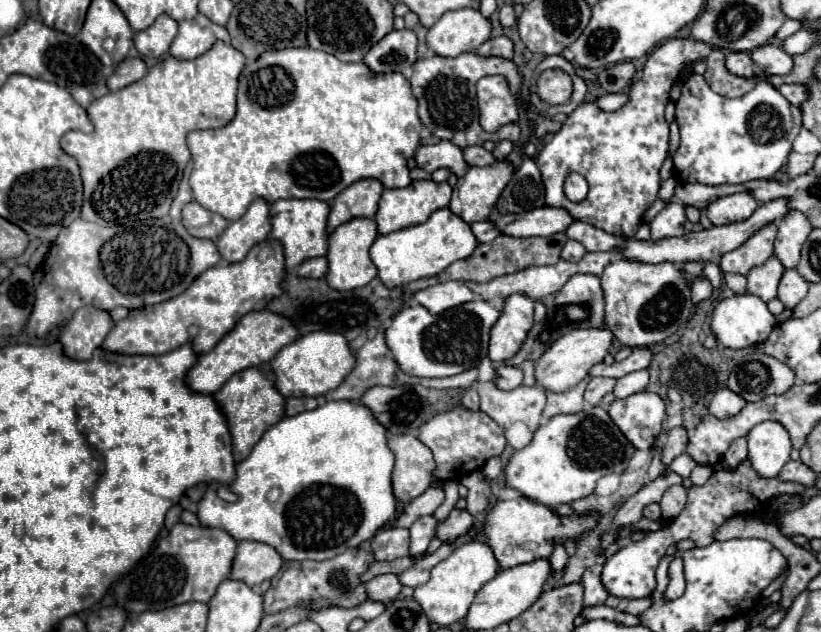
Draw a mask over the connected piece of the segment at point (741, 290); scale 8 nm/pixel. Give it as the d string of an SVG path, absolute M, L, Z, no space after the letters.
M724 275L724 281L726 281L726 287L730 287L734 293L738 295L744 295L748 289L746 289L746 277L744 275Z

